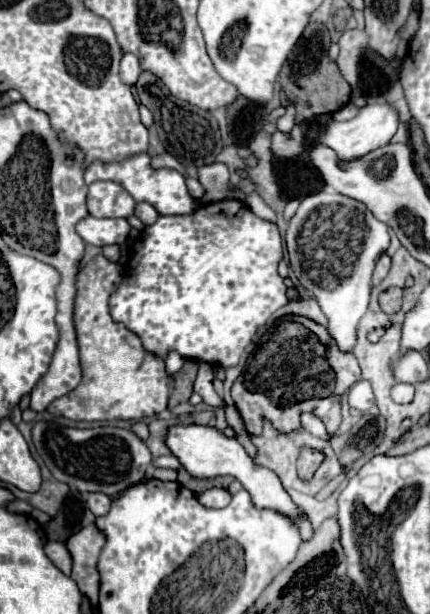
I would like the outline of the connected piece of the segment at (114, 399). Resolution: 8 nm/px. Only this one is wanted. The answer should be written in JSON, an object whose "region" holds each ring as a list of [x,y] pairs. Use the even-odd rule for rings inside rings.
{"region":[[[103,254],[95,256],[77,274],[75,298],[75,332],[81,358],[83,378],[75,390],[49,404],[47,412],[69,420],[141,420],[159,414],[167,408],[171,380],[165,372],[165,362],[143,352],[139,338],[123,324],[115,324],[109,314],[109,296],[123,280],[119,264],[109,262]]]}

